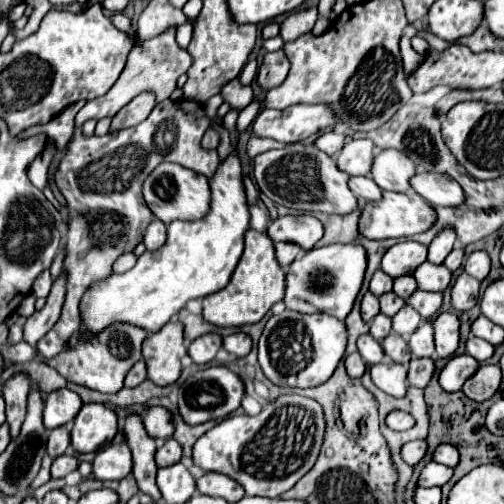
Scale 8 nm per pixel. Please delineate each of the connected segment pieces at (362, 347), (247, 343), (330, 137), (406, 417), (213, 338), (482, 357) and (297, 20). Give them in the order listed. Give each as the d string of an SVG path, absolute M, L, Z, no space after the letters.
M370 333L360 335L356 345L358 345L358 353L366 361L366 365L374 365L374 363L382 361L382 347L380 347L380 343Z
M234 333L234 335L224 337L224 349L226 349L228 353L232 353L234 357L242 359L242 357L246 357L246 355L250 353L252 341L250 341L250 337L244 335L244 333Z
M330 131L330 133L320 135L320 137L314 141L314 145L316 145L320 151L324 151L326 155L334 157L334 155L340 153L340 149L342 149L342 145L344 145L344 135Z
M392 411L386 417L386 425L394 431L406 431L414 425L414 417L410 413L404 413L404 411Z
M208 333L208 335L202 335L190 343L188 355L192 357L192 361L196 365L206 365L216 357L220 347L222 347L222 337L216 333Z
M470 337L470 339L466 341L466 353L472 355L478 363L484 363L484 361L494 353L494 345L490 345L490 343L484 341L484 339Z
M310 7L310 9L304 9L304 11L296 11L296 13L288 15L282 21L282 25L280 25L280 37L284 39L284 43L294 41L294 39L298 39L304 33L310 33L312 27L314 27L316 17L318 17L316 7Z

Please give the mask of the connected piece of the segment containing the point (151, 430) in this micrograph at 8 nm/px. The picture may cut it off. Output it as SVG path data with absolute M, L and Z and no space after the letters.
M152 407L146 411L144 427L152 439L170 439L174 433L174 423L164 407Z

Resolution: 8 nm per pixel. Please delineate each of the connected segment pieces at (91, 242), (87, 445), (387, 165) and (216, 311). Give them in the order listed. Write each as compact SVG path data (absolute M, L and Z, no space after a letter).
M166 99L164 103L158 103L140 125L110 131L104 137L84 137L80 131L74 131L68 153L56 171L56 185L66 199L68 211L64 257L66 297L58 323L44 339L38 341L38 351L46 359L56 357L64 349L64 339L70 339L76 331L80 331L80 299L84 297L84 291L88 291L92 283L108 279L108 275L112 275L114 261L142 243L144 231L154 219L142 197L144 179L162 161L180 163L204 177L214 175L220 163L218 151L208 151L200 145L208 123L210 121L202 103Z
M102 403L82 405L72 427L72 447L78 453L92 453L112 441L118 433L116 413Z
M384 149L374 157L370 177L384 191L406 193L410 189L410 177L414 175L414 163L408 155L396 149Z
M250 229L246 233L246 249L242 259L230 279L230 283L208 297L202 299L202 317L204 321L216 327L242 327L258 323L276 301L284 299L284 273L274 257L274 243L266 233Z

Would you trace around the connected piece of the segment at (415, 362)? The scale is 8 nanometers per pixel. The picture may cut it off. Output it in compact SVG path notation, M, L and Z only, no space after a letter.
M412 359L410 361L410 371L408 371L408 381L412 387L424 389L432 377L434 371L434 361L432 359Z

